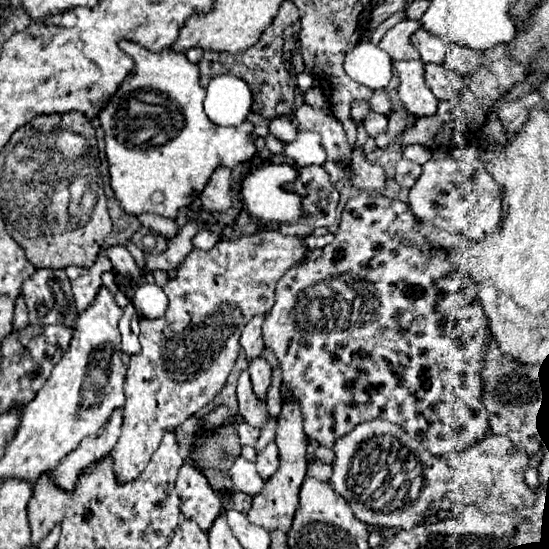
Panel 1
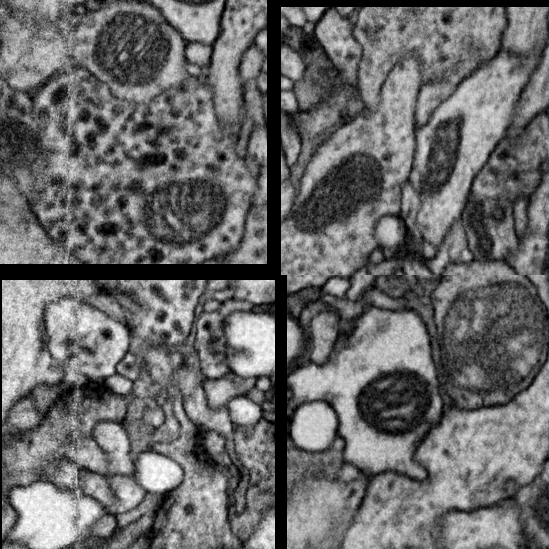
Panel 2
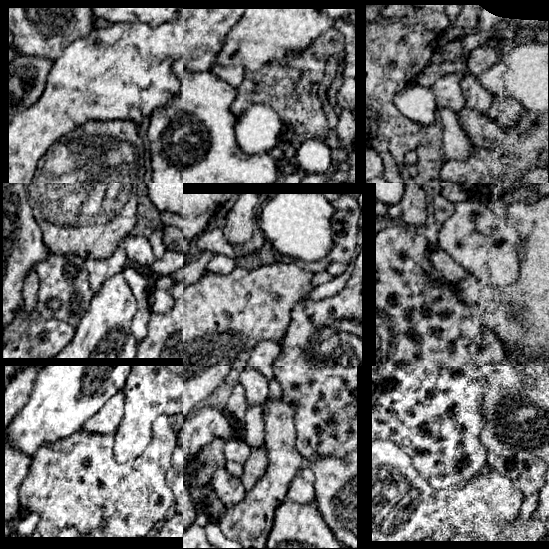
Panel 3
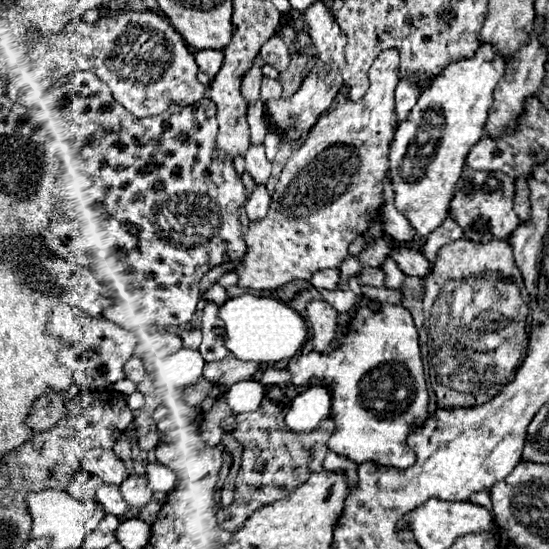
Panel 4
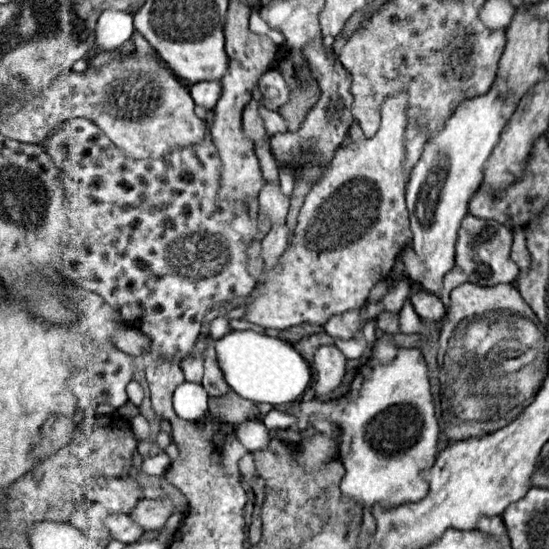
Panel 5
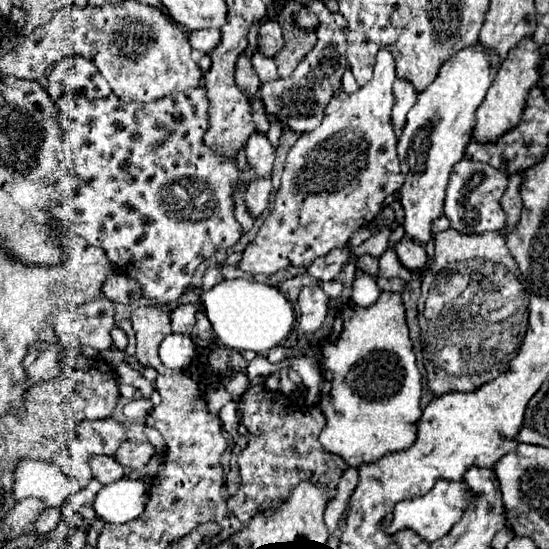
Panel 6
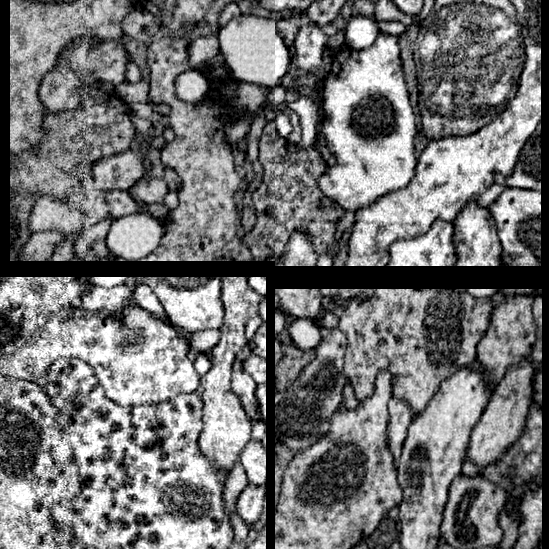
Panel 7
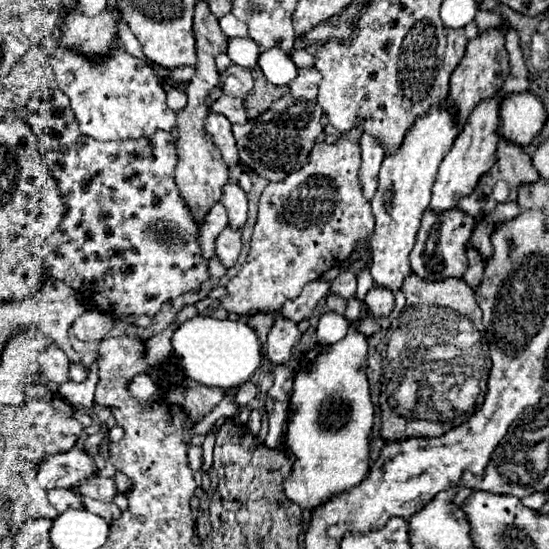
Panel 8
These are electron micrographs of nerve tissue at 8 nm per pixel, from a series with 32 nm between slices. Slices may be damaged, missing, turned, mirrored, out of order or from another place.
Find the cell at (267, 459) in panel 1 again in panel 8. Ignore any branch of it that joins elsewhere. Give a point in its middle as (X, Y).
(219, 127)

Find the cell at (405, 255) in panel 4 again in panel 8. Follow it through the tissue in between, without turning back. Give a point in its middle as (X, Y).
(380, 304)

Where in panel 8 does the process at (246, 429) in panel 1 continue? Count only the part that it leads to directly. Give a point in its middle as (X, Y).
(229, 107)

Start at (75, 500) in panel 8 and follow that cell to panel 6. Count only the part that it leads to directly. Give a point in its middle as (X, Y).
(106, 468)

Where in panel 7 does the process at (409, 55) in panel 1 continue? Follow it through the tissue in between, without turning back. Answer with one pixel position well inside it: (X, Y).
(150, 189)

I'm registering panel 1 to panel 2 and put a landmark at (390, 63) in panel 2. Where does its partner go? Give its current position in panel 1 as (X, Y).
(147, 469)

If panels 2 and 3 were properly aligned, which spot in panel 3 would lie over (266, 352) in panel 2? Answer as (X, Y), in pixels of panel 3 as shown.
(290, 215)

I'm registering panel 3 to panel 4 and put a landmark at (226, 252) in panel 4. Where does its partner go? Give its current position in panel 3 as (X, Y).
(313, 308)

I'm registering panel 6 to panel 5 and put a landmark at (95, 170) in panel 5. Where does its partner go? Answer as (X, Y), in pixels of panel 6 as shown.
(90, 109)

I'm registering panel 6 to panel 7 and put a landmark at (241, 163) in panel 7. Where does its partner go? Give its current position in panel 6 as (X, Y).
(227, 428)

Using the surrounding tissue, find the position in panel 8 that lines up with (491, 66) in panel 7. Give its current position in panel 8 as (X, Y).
(458, 370)

